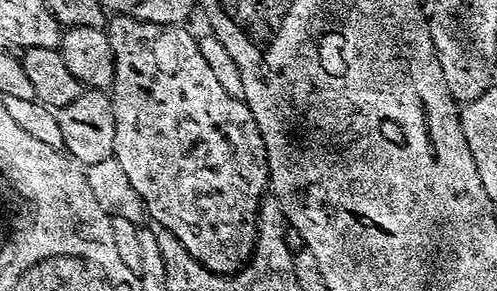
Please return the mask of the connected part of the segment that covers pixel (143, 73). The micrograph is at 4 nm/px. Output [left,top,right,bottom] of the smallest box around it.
[108,16,270,274]

